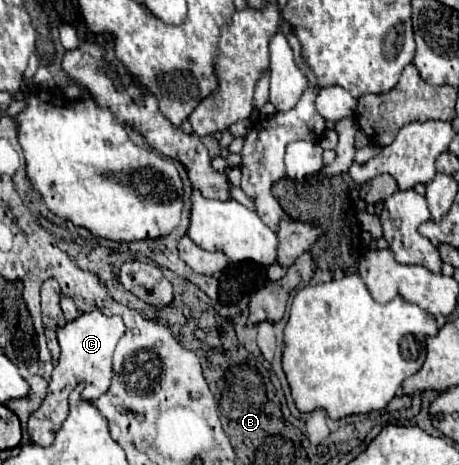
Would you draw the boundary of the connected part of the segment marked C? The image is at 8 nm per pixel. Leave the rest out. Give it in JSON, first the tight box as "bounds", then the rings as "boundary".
{"bounds":[27,310,125,446],"boundary":[[[99,310],[85,312],[79,318],[67,322],[61,330],[57,330],[61,356],[53,370],[53,376],[49,382],[49,394],[45,402],[29,418],[27,432],[33,442],[37,442],[39,446],[49,446],[53,442],[57,430],[63,426],[69,414],[67,398],[77,386],[77,382],[85,382],[85,398],[89,398],[89,402],[97,400],[101,394],[109,390],[113,380],[113,352],[123,334],[125,334],[125,324],[121,316],[105,316]]]}

